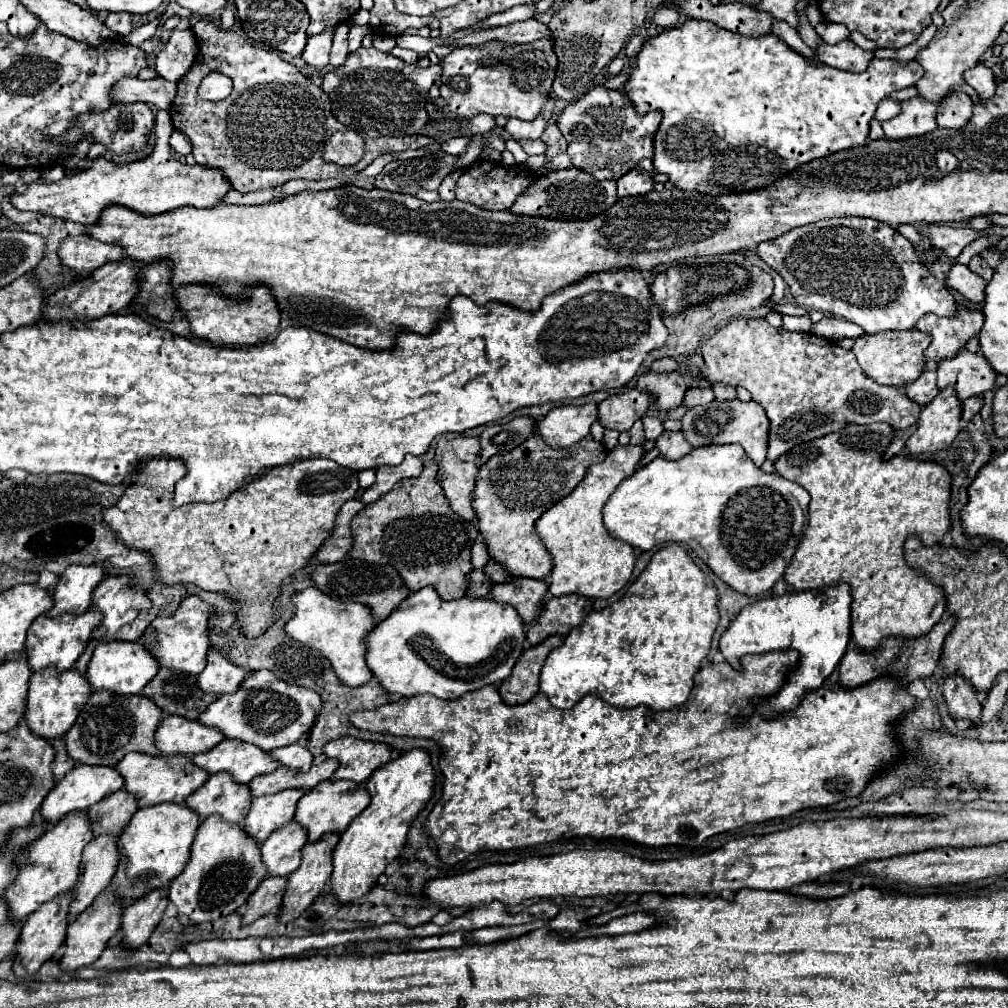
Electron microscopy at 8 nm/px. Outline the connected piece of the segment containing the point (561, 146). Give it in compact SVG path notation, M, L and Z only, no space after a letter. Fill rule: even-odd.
M550 123L540 139L548 145L548 151L546 151L548 157L554 157L554 155L566 151L566 139L564 139L564 135L560 133L560 129L556 127L556 123Z

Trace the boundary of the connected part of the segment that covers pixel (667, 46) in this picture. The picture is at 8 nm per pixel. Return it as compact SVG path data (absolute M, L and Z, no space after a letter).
M686 19L682 25L666 29L662 33L658 33L656 37L650 37L642 45L642 49L638 51L636 61L632 65L632 71L628 75L628 81L622 87L622 91L628 95L632 107L636 109L636 113L640 113L640 115L646 115L648 111L660 111L662 113L660 127L658 127L658 131L654 135L654 157L652 157L654 169L660 171L660 173L670 175L670 181L678 189L710 193L710 195L722 195L722 193L744 193L744 191L760 189L764 185L774 183L776 179L780 179L782 175L786 175L788 171L796 169L802 163L808 163L808 161L818 159L818 157L826 157L826 155L836 153L840 149L850 149L850 147L864 145L866 139L868 139L870 121L872 121L874 113L876 113L878 103L896 89L916 85L922 75L924 75L924 69L916 61L908 61L908 63L900 65L898 61L890 61L890 59L872 59L864 73L848 73L848 71L832 69L828 65L812 65L804 57L794 53L778 35L762 35L760 39L754 39L754 37L744 37L744 35L720 29L720 27L716 27L712 23L706 23L706 21Z

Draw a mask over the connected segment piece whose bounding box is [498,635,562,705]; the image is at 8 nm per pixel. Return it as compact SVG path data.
M552 635L544 639L544 643L538 643L534 647L528 647L520 659L516 661L512 675L502 681L498 687L502 699L508 705L522 705L530 701L538 693L538 683L540 683L540 669L544 665L544 659L548 653L556 647L562 645L562 637Z

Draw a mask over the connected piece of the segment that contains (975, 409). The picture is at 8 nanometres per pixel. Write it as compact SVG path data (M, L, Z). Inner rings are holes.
M970 397L970 399L966 399L964 401L964 411L962 411L962 423L966 425L976 413L980 413L982 405L984 405L982 397Z

